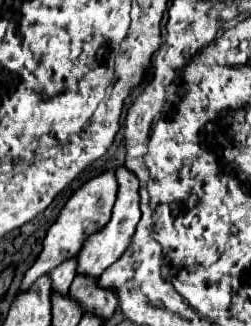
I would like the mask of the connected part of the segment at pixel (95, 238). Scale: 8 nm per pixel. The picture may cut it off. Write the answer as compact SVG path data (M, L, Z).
M118 165L116 177L118 177L120 187L118 187L116 205L112 209L112 217L100 231L96 231L94 235L90 235L84 241L84 247L78 253L78 273L88 273L92 277L98 277L106 267L110 267L128 247L128 243L136 231L136 225L140 221L140 195L138 195L140 181L138 181L138 177L130 169L126 169L126 165Z

